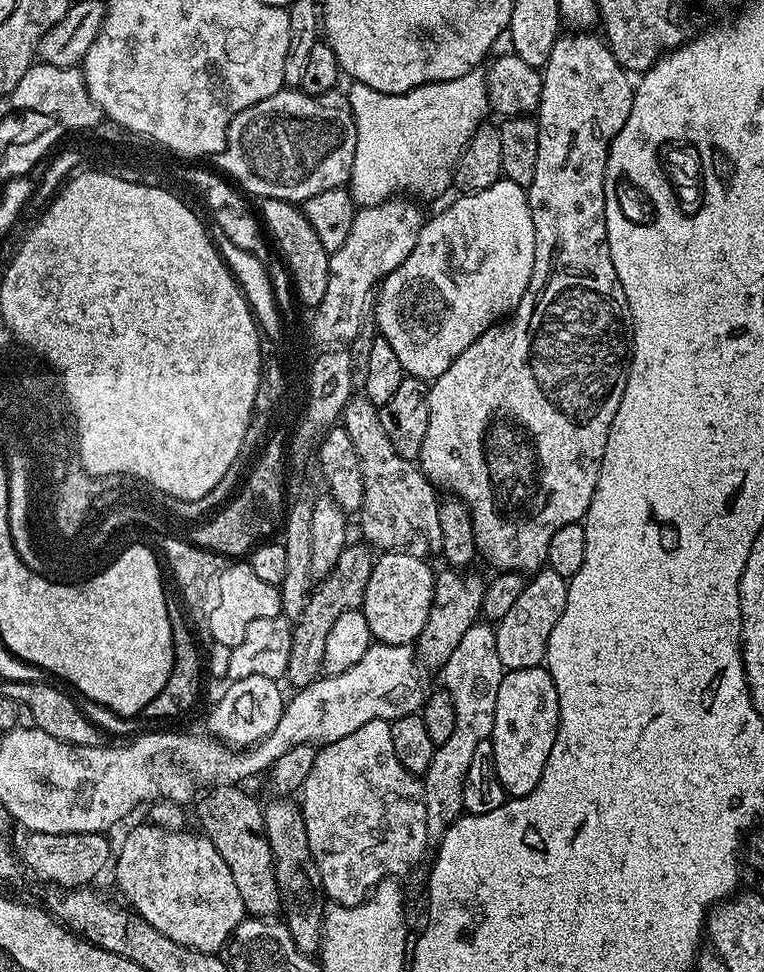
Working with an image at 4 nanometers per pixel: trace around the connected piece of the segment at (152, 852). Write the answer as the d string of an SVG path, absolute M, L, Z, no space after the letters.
M151 822L130 829L120 848L118 844L118 851L114 856L116 884L120 887L121 894L128 899L127 907L141 916L147 924L154 926L154 930L187 948L216 954L227 945L232 939L232 933L246 918L242 894L238 894L238 886L234 883L234 874L230 874L230 866L222 862L222 854L218 854L207 836L195 836L188 831L160 828Z

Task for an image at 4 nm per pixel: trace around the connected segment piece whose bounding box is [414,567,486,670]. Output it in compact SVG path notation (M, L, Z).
M445 567L443 571L436 572L434 602L430 606L430 618L426 618L426 626L422 630L420 639L414 645L423 663L425 665L428 663L436 670L443 669L446 658L454 654L454 646L462 642L466 630L470 630L470 626L481 619L480 607L486 583L485 577L480 577L478 573L472 572L473 570Z

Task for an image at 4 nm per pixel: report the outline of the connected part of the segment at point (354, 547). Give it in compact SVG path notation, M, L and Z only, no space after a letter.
M352 542L342 550L338 562L334 562L334 570L330 570L330 574L323 577L315 585L299 620L295 621L292 641L290 642L288 675L286 677L287 683L293 684L291 686L293 689L305 688L320 679L324 672L326 638L329 637L334 622L342 614L346 614L346 610L360 608L363 605L366 582L370 582L370 574L372 573L374 552L371 547L365 546L363 543L360 544Z

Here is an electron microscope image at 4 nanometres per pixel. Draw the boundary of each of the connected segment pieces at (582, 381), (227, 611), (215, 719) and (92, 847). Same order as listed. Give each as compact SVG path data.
M592 30L565 31L554 42L554 50L550 50L550 58L542 69L544 78L542 82L542 98L540 99L539 109L534 116L536 125L538 126L538 166L534 166L534 182L527 185L526 188L530 214L534 222L534 270L532 271L530 282L526 286L526 294L522 294L515 312L511 313L503 322L493 324L491 328L485 330L474 342L470 342L470 346L466 346L466 350L462 350L462 354L458 354L458 358L454 358L454 362L450 362L450 367L444 373L438 374L436 380L431 381L428 389L428 425L426 426L426 438L422 442L422 450L418 457L418 467L428 477L432 485L440 490L449 488L452 491L449 493L468 507L470 518L474 522L474 538L476 539L477 553L481 557L485 556L493 564L493 569L502 572L535 574L541 571L548 559L550 538L554 538L554 530L562 530L562 526L570 526L571 524L578 524L583 521L584 516L588 513L590 498L594 498L594 486L598 486L598 470L602 466L602 454L606 454L606 442L610 434L610 426L614 422L614 414L618 414L618 402L622 402L622 394L626 390L626 382L628 381L628 366L632 354L632 315L628 312L628 303L626 302L626 294L622 290L622 282L618 282L618 274L614 274L614 262L610 262L610 246L608 245L608 235L606 234L604 175L606 174L606 162L608 161L608 146L618 134L618 130L622 130L622 126L626 126L626 118L630 118L634 84L633 81L628 81L630 79L629 73L620 65L620 61L616 59L616 55L612 53L612 49L608 47L605 37L600 34L595 36L594 33L595 31Z
M232 562L220 572L214 581L216 612L208 616L208 632L224 647L230 650L246 638L246 630L258 618L274 618L281 615L280 589L277 585L258 578L246 562Z
M251 676L231 681L227 686L224 697L208 716L207 731L229 746L251 746L267 738L284 713L286 696L280 693L281 685L265 676Z
M34 832L31 833L27 837L29 840L25 842L24 844L24 860L26 863L28 863L28 868L30 871L33 872L34 875L37 876L40 880L45 880L46 883L52 884L48 886L55 886L57 889L60 890L67 890L70 888L82 888L88 885L91 885L93 883L92 879L95 878L96 875L99 874L100 871L103 870L104 867L109 867L110 861L113 859L114 856L114 848L112 845L112 848L110 845L108 845L108 836L101 834L99 832L87 832L86 834L42 834L41 832Z

